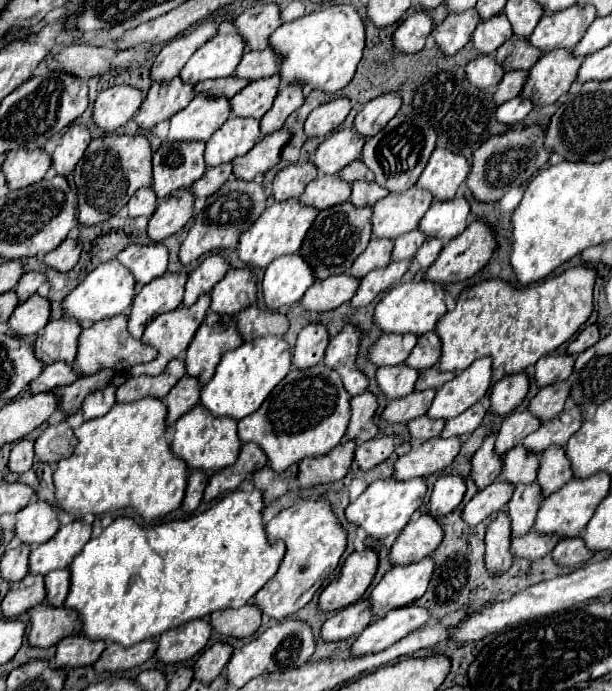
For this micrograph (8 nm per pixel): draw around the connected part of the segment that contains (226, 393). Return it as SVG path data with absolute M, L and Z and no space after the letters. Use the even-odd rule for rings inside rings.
M264 336L242 344L222 356L212 380L200 390L200 404L212 416L228 416L242 420L256 412L272 388L290 372L290 348L278 336Z

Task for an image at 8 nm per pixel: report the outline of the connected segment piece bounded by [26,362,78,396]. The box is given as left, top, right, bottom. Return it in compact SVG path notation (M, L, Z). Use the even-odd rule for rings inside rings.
M52 364L42 370L42 374L28 384L28 394L38 394L38 392L50 392L54 388L72 384L72 380L78 380L78 374L72 370L68 364Z

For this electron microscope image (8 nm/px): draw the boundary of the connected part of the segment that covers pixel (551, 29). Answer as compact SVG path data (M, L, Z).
M574 4L572 8L568 8L568 12L558 12L556 16L542 16L528 42L540 52L574 48L594 18L596 10L592 6Z

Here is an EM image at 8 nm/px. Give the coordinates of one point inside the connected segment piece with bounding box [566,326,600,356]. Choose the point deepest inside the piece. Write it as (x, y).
(588, 336)

